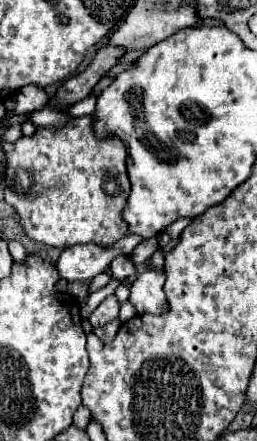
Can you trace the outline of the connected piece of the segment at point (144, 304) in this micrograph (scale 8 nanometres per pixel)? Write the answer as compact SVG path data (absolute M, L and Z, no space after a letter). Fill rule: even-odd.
M147 270L137 276L131 284L129 302L137 308L139 314L165 314L169 310L167 296L163 292L165 274L157 270Z

